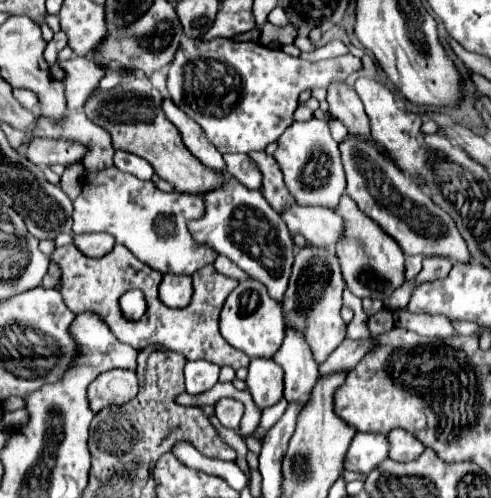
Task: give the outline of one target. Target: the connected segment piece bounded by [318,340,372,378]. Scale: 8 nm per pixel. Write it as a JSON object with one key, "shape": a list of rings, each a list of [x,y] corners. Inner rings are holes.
{"shape":[[[344,340],[330,356],[324,360],[324,364],[318,366],[318,378],[336,374],[336,372],[348,372],[352,370],[358,360],[372,350],[372,340]]]}

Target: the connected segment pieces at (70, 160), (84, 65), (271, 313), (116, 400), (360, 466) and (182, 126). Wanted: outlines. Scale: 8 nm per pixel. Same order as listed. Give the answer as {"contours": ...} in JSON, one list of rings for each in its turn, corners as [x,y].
{"contours":[[[[34,138],[28,148],[26,156],[34,164],[52,166],[52,164],[78,164],[88,154],[88,146],[74,142],[74,140],[52,140],[52,138]]],[[[72,56],[70,60],[58,62],[64,70],[64,96],[66,108],[78,110],[88,100],[90,92],[96,88],[104,70],[96,66],[88,56]]],[[[252,278],[238,282],[238,288],[232,290],[220,314],[220,334],[224,340],[250,358],[272,358],[284,340],[284,328],[282,306],[268,296],[264,284]]],[[[110,370],[100,374],[88,388],[90,408],[100,412],[106,406],[120,406],[138,394],[136,372],[132,370]]],[[[356,432],[346,458],[344,458],[344,470],[368,474],[376,464],[388,458],[388,440],[384,434],[366,434]]],[[[164,98],[162,102],[162,110],[166,114],[166,118],[178,128],[186,148],[208,168],[214,170],[224,170],[224,160],[222,154],[210,144],[210,140],[204,136],[204,130],[180,108],[176,108],[176,104],[172,104],[170,98]]]]}

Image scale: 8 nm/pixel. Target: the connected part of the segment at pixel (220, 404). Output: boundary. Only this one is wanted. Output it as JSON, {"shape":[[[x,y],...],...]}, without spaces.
{"shape":[[[220,398],[214,404],[214,408],[216,408],[216,418],[224,428],[232,428],[232,430],[240,428],[240,420],[244,416],[244,404],[240,400]]]}

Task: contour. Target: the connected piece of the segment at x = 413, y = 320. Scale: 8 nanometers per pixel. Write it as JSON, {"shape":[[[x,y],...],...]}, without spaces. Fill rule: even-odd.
{"shape":[[[398,310],[396,324],[400,328],[412,330],[416,334],[430,336],[430,338],[440,338],[440,340],[446,340],[448,336],[456,334],[450,320],[446,320],[440,314],[410,314],[410,312]]]}

